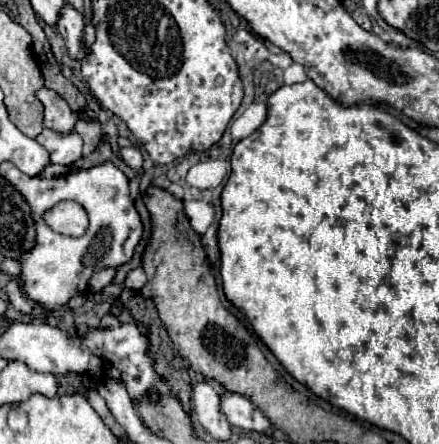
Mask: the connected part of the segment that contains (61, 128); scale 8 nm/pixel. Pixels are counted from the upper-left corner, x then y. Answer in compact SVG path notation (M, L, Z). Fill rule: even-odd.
M39 88L39 92L35 92L35 96L39 96L39 102L43 104L43 114L45 114L45 126L53 128L55 132L67 134L73 130L75 122L77 122L77 114L71 112L69 104L57 94L51 92L49 88Z

